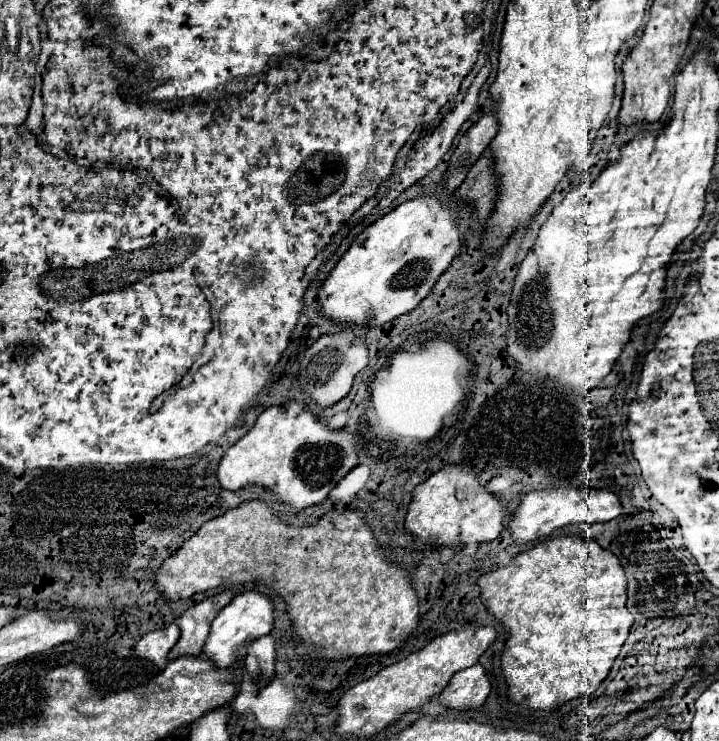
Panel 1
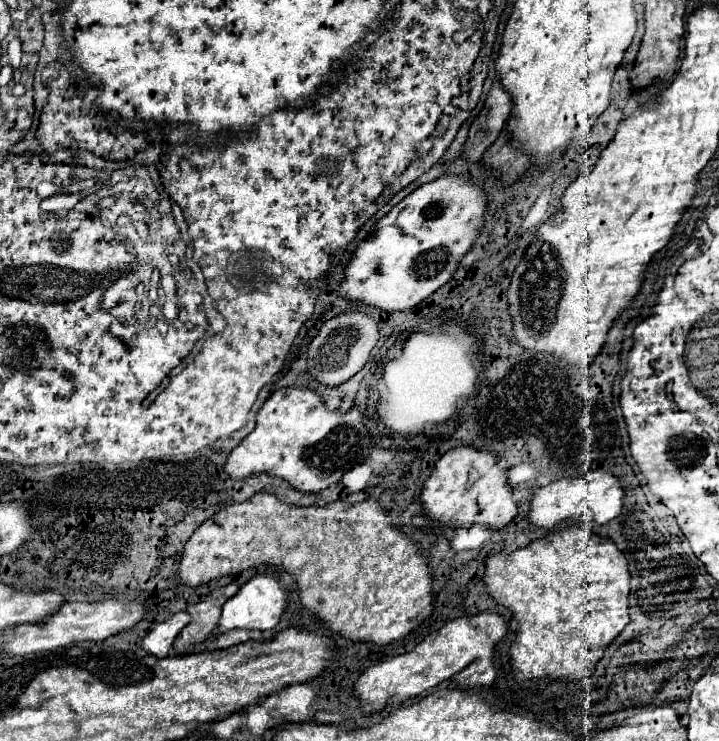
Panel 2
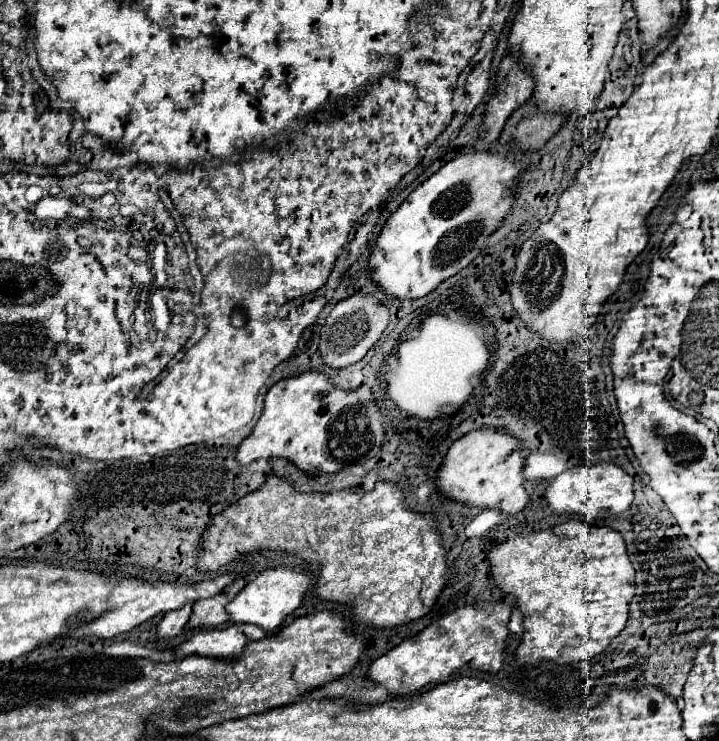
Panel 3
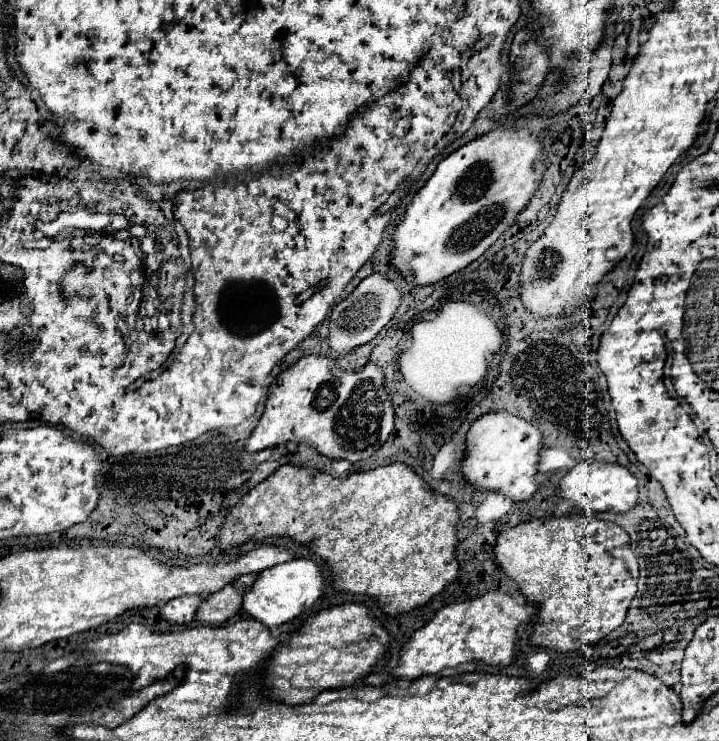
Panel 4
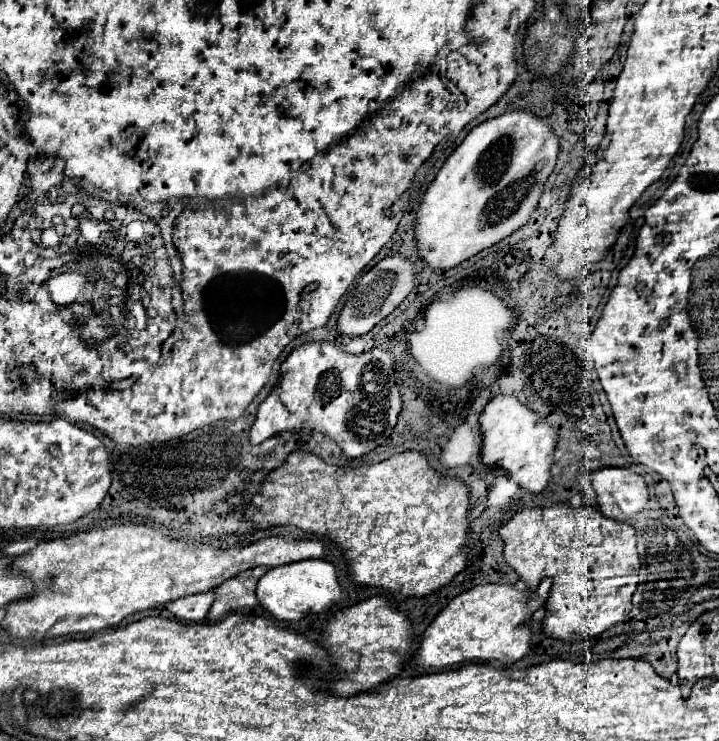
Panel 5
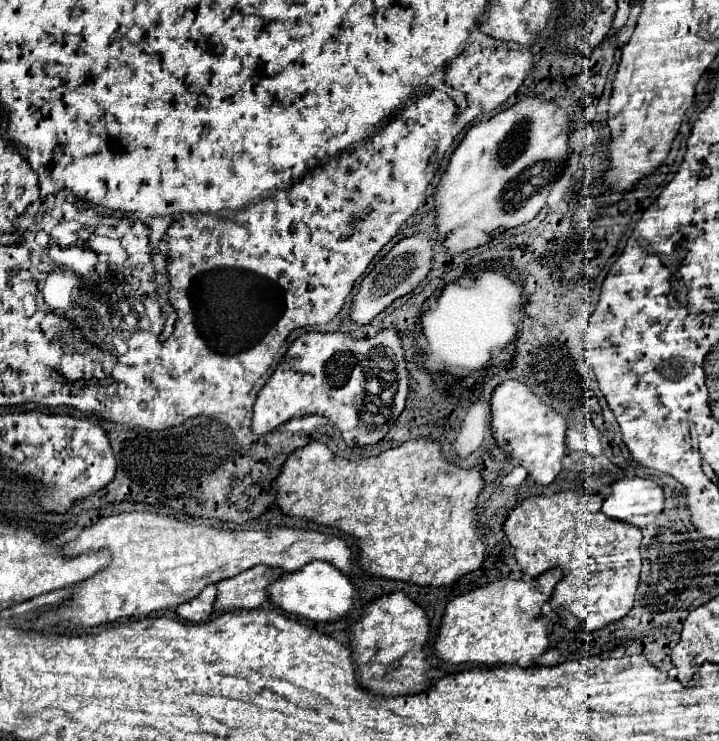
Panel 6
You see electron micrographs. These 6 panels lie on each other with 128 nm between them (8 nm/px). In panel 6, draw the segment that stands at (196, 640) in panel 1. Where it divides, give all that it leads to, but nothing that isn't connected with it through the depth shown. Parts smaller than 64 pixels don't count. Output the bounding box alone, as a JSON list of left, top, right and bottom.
[214,566,284,612]

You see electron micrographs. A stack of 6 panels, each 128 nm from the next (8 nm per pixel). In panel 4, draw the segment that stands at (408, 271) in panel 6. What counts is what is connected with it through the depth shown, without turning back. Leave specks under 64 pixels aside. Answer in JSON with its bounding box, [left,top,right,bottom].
[328,274,402,356]

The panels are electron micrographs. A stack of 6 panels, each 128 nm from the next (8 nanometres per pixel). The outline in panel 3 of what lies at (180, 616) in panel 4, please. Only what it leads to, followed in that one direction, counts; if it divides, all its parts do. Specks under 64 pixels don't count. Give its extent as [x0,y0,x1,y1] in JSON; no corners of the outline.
[156,604,192,640]

